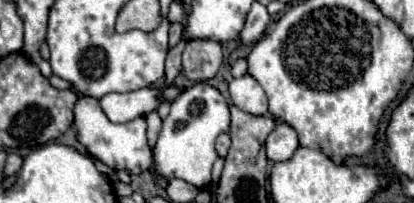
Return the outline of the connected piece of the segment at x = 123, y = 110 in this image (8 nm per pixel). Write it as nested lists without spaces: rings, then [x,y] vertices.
[[[176,86],[166,88],[162,98],[158,98],[158,90],[152,90],[152,88],[140,88],[140,90],[124,92],[124,94],[112,92],[100,98],[100,106],[112,122],[130,122],[138,116],[146,116],[148,112],[156,110],[164,98],[174,100],[180,92],[182,90]]]

